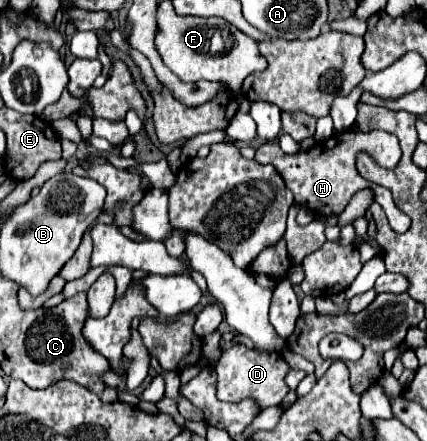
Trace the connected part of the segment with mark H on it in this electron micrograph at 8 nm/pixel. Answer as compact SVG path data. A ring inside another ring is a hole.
M342 131L336 133L332 139L316 143L310 151L302 151L296 155L288 155L280 149L278 141L272 143L264 143L256 149L256 157L254 161L260 165L274 165L278 175L284 179L286 187L294 193L294 201L300 205L308 205L312 211L316 211L318 215L340 215L346 205L350 203L350 199L362 191L362 189L372 189L374 199L380 199L380 205L386 213L389 225L396 233L404 233L410 227L410 217L400 211L396 207L396 203L392 201L392 193L376 183L366 181L358 169L356 169L356 153L358 151L366 151L370 153L376 163L380 163L386 169L396 167L396 163L400 161L400 145L398 139L386 131L370 131L370 133L354 133L354 131Z

